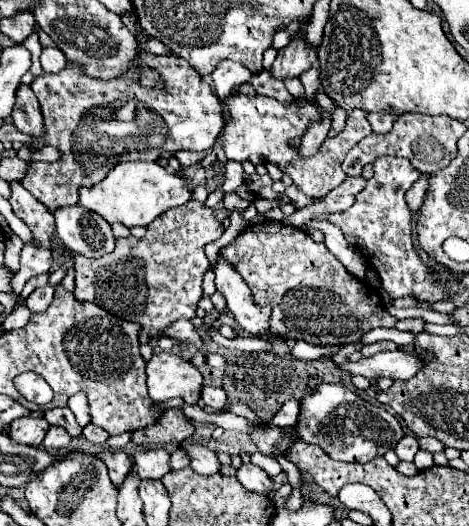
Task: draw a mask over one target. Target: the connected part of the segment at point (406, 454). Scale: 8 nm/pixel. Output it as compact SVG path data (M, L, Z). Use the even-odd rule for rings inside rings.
M404 436L404 438L398 442L398 446L396 446L394 450L396 450L396 454L398 454L400 460L408 460L408 462L412 462L414 456L416 456L416 452L418 452L416 436Z

